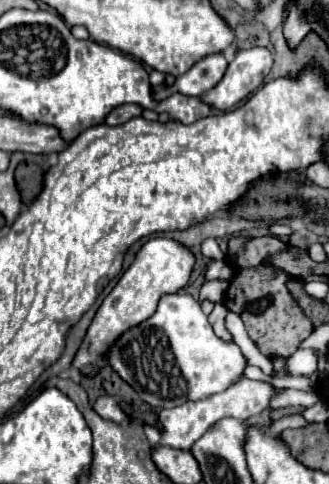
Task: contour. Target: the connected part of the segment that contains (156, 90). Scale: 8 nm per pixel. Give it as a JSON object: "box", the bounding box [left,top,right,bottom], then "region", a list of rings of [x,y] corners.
{"box":[152,53,228,101],"region":[[[214,53],[198,61],[190,71],[180,75],[172,85],[160,85],[152,87],[154,101],[162,101],[170,97],[172,93],[182,93],[188,97],[200,97],[202,93],[216,87],[216,83],[222,79],[224,71],[228,67],[228,61],[222,53]]]}

